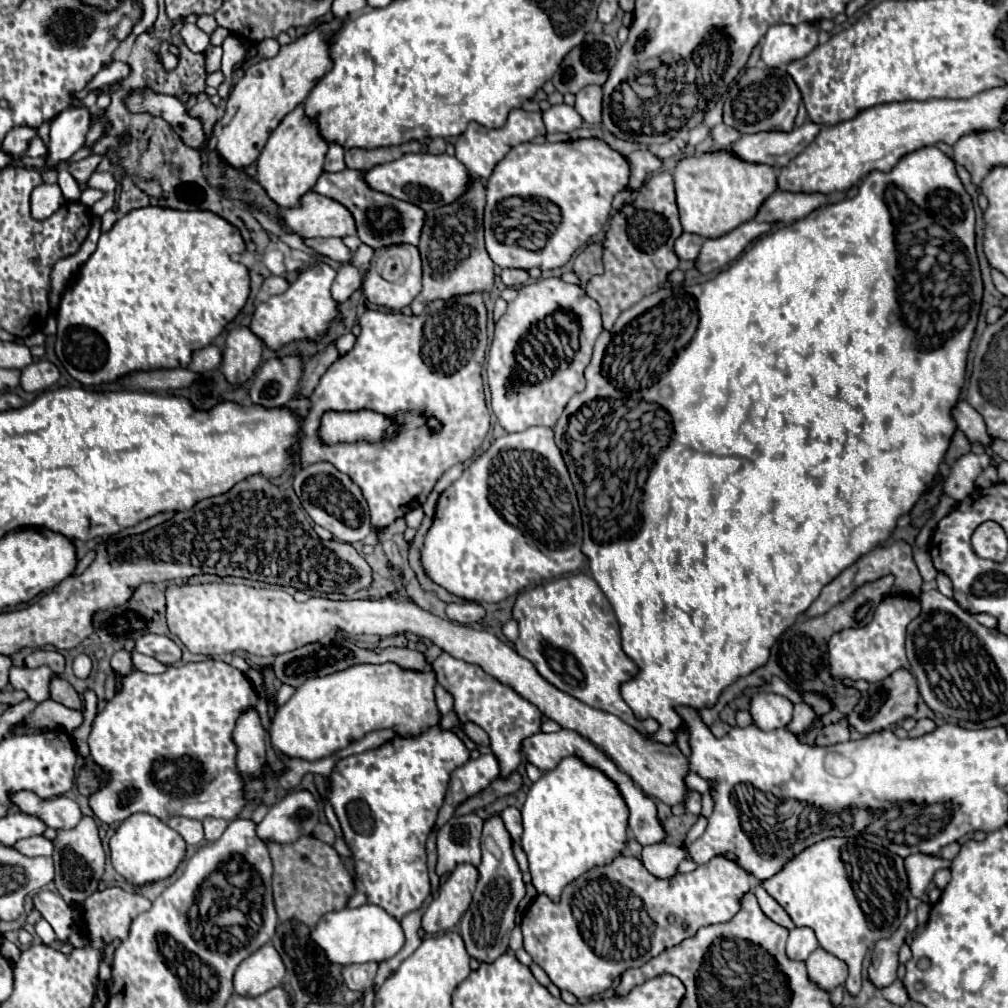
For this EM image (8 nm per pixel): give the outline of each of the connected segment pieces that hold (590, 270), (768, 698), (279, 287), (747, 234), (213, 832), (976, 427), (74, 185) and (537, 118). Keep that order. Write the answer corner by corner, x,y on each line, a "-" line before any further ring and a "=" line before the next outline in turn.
589,244
585,250
581,250
573,262
573,270
581,280
581,286
585,286
589,282
591,276
601,274
603,272
603,262
601,262
601,252
603,246
601,244
=
759,692
751,698
749,714
757,728
775,730
775,728
787,726
787,722
793,716
793,704
785,696
771,694
771,692
=
269,276
265,282
263,282
263,290
267,292
267,294
283,294
283,290
287,290
287,280
285,278
281,278
281,276
=
749,220
749,222
743,222
741,226
737,226
735,230
727,232
725,236
705,238
703,248
695,260
695,268
701,274
721,270
725,264
733,262
751,240
755,240
757,236
761,236
769,230
771,230
771,224
759,224
755,220
=
205,818
205,820
203,820
203,828
205,828
205,840
207,840
207,842
215,842
215,840
221,838
221,834
225,832
227,820
=
965,400
957,402
957,406
953,408
953,418
957,422
957,428
969,438
969,442
979,442
983,446
991,444
991,436
985,432
985,422
981,414
=
61,170
61,172
58,173
57,183
61,186
64,198
67,198
69,202
79,200
79,196
81,196
79,182
77,182
77,180
67,172
67,170
=
511,110
507,122
513,122
513,124
507,124
505,128
499,128
499,130
489,130
477,122
471,122
467,126
467,130
457,138
455,142
455,158
475,176
487,180
495,168
495,164
517,144
521,142
529,142
533,140
537,134
545,134
545,126
543,126
543,120
541,120
541,112
527,112
527,110

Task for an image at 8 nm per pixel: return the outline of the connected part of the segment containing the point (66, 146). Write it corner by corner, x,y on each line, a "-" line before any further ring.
71,106
57,114
51,124
51,144
49,144
49,166
55,166
79,148
85,146
85,136
91,128
91,110
85,106

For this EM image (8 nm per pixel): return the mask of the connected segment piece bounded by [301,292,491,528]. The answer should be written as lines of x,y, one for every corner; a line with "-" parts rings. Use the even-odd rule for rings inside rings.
471,292
471,294
461,294
459,298
435,300
419,316
415,314
407,316
401,312
367,310
359,318
359,324
361,324
361,334
357,336
355,346
347,354
339,356
327,368
327,372
319,378
319,384
313,390
311,396
313,408
309,410
303,424
301,464
305,468
313,462
331,462
337,470
349,474
351,480
359,484
359,488
363,490
369,502
373,528
387,528
393,520
407,514
411,502
415,508
421,506
445,470
473,458
475,450
483,444
489,432
491,422
485,406
483,380
481,380
483,358
487,348
487,310
483,304
483,296
479,292
-
361,408
383,412
399,420
403,430
395,440
385,440
379,444
355,442
355,444
325,446
319,442
317,428
323,412
361,410
-
423,414
439,418
443,422
443,430
431,434
431,430
425,426
427,418
423,418

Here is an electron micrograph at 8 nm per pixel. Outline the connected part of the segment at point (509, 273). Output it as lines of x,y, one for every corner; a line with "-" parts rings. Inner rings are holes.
503,270
501,272
501,280
503,280
505,286
519,288
519,286
529,282
529,272
527,270

